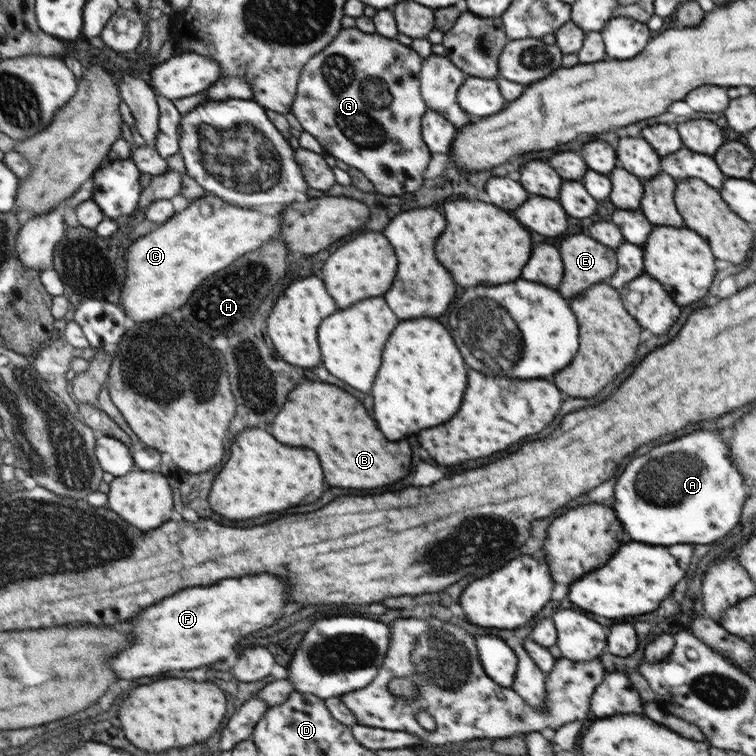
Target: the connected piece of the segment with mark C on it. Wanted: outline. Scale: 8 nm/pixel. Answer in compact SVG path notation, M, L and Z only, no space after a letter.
M204 195L192 200L190 206L182 212L176 213L170 220L144 236L134 240L125 255L126 282L120 294L120 304L124 312L134 318L134 322L148 322L156 320L164 314L170 314L174 308L186 304L190 294L206 282L209 276L229 267L247 252L262 246L267 240L280 238L281 212L274 216L261 214L250 208L233 205L220 197Z

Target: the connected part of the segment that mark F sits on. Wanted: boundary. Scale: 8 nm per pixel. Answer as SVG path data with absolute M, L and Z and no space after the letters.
M246 576L238 580L224 580L222 586L188 588L178 596L168 596L162 604L146 608L146 612L130 620L130 636L134 642L120 654L108 660L110 668L122 680L154 676L170 670L194 670L218 660L224 660L240 638L260 628L272 626L282 616L284 584L276 576Z

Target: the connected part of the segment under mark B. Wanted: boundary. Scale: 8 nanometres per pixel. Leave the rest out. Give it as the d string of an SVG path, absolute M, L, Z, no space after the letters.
M304 382L296 386L288 394L286 404L274 418L270 430L282 444L312 448L322 462L330 486L360 490L380 488L404 478L412 468L408 444L386 440L362 402L332 384Z

